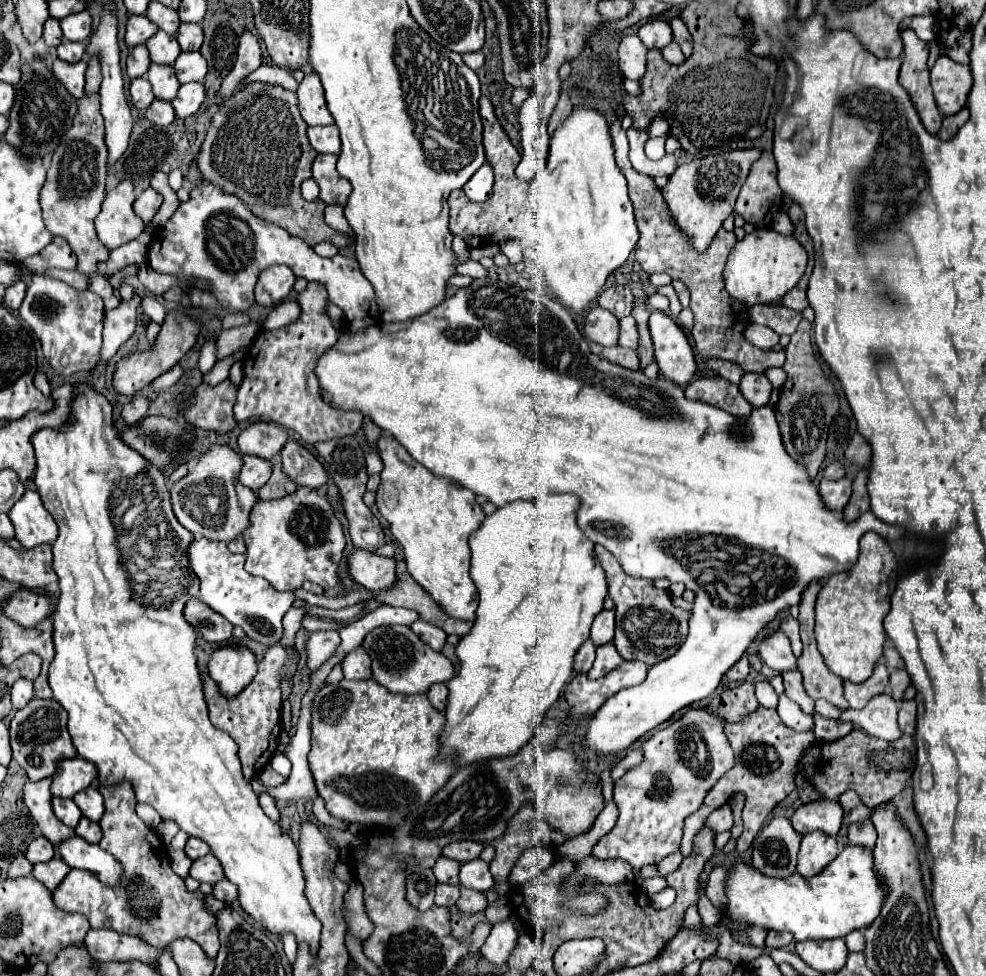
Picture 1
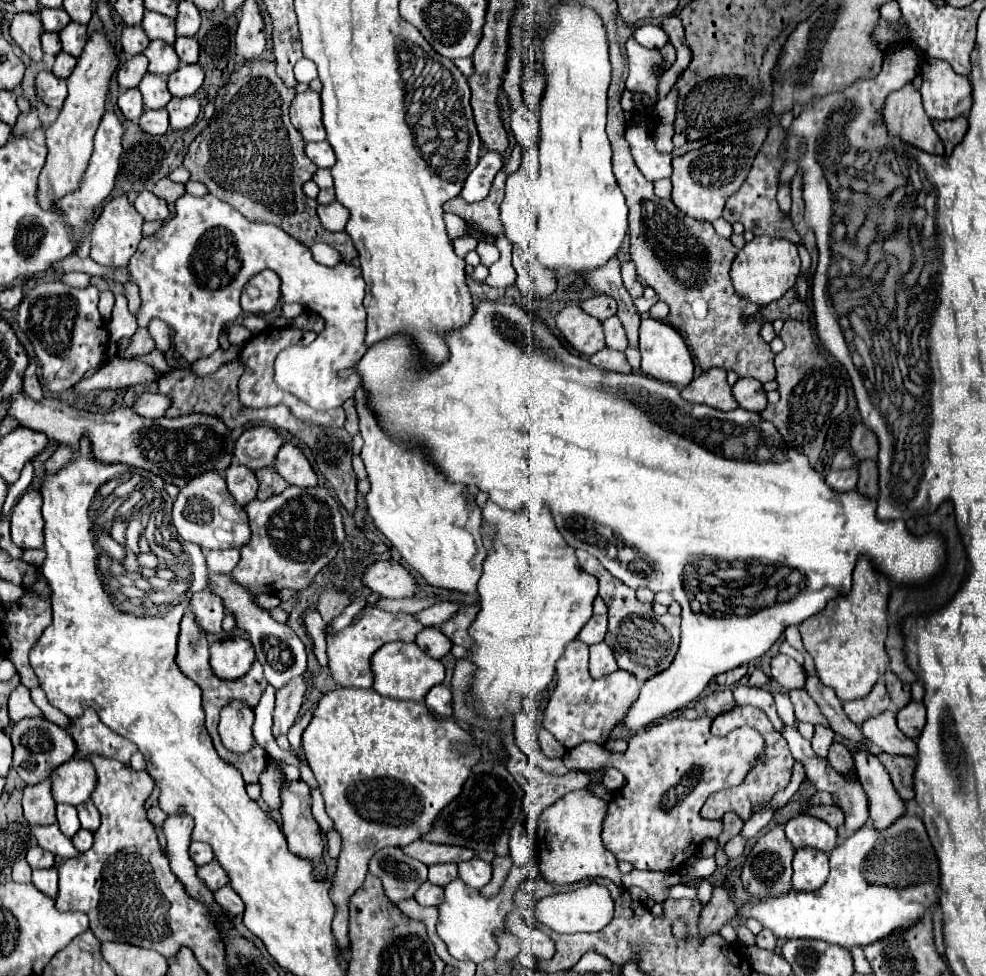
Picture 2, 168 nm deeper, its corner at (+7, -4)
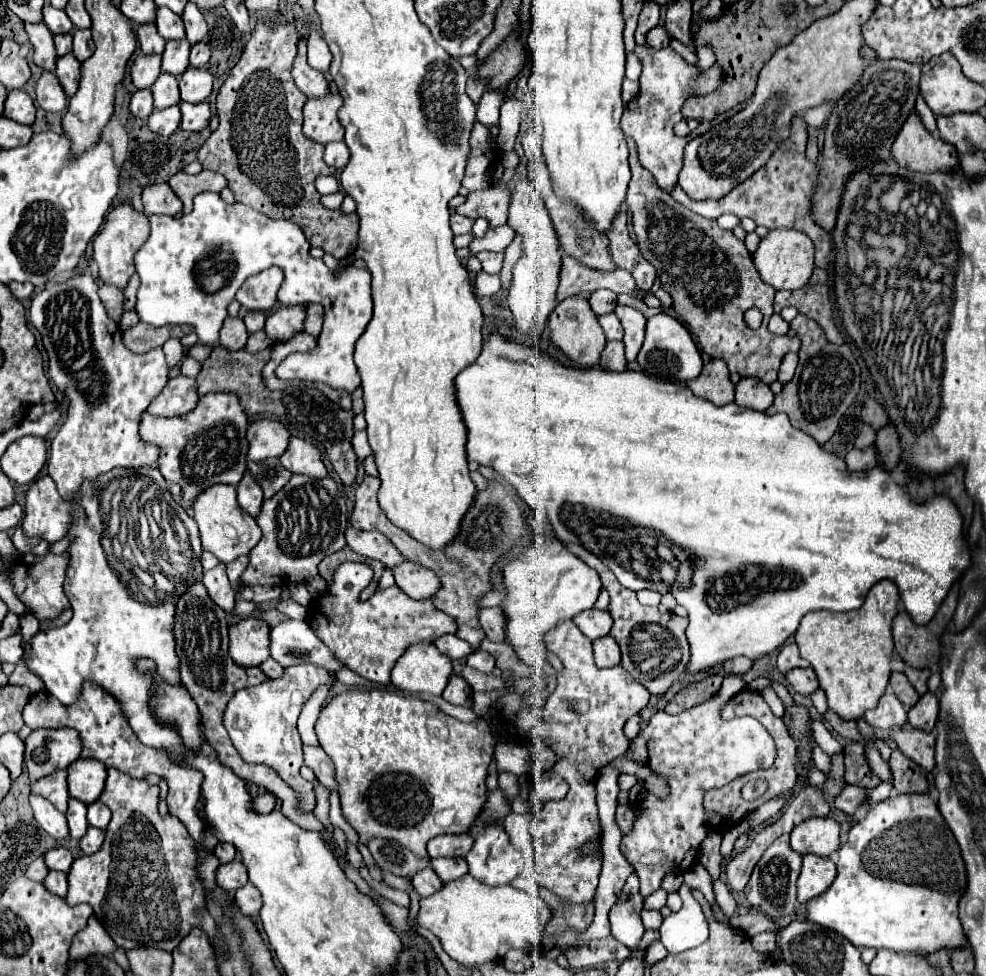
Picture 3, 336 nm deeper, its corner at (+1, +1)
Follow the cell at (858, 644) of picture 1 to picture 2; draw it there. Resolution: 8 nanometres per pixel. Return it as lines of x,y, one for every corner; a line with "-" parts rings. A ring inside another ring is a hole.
866,557
858,559
854,569
854,587
846,597
830,601
828,607
798,625
804,649
816,663
816,675
832,687
842,703
866,697
876,681
888,669
888,653
884,641
888,635
888,597
890,581
876,573

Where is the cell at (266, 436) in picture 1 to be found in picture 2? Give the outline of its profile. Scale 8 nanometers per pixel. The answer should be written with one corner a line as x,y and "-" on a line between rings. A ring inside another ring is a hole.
266,425
246,429
236,441
234,457
236,463
256,471
260,467
268,467
274,463
278,449
282,447
280,435

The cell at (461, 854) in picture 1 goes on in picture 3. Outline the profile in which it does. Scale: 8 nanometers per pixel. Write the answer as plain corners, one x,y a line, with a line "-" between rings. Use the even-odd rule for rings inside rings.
442,834
428,842
430,858
456,858
466,856
474,846
474,838
470,834

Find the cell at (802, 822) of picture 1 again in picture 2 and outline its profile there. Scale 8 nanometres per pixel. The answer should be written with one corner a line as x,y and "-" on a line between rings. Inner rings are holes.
810,815
792,817
786,823
786,837
794,849
812,847
818,851
832,851
836,847
836,829

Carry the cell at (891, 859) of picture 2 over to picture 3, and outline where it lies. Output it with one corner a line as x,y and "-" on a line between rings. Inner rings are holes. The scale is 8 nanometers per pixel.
894,794
878,804
874,804
866,818
860,820
858,824
852,826
852,830
848,832
848,842
838,850
838,876
832,882
832,886
822,894
816,896
812,900
806,902
806,920
820,924
824,928
830,928
838,934
842,934
844,938
848,938
856,948
886,948
886,950
894,950
894,952
932,952
932,950
940,950
940,948
960,948
964,946
964,932
958,920
958,898
962,896
964,888
966,888
966,872
964,872
964,864
960,858
960,852
956,852
956,840
952,836
952,832
946,828
946,822
942,820
938,808
936,808
936,800
932,800
932,796
928,794

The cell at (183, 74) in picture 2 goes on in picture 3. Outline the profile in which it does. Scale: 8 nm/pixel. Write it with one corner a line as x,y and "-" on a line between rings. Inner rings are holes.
188,66
186,72
178,76
178,86
184,102
202,102
212,92
212,74
206,68

